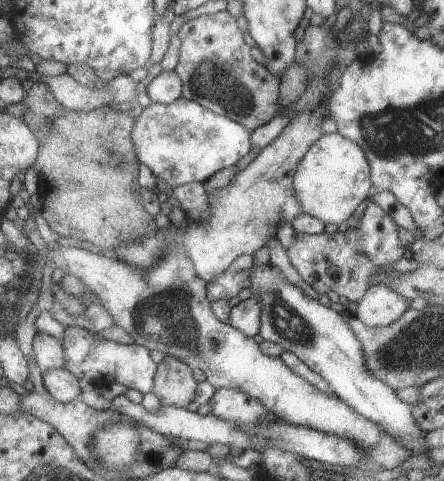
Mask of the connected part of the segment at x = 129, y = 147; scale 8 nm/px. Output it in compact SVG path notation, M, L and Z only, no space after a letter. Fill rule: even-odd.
M42 80L29 85L25 102L27 111L22 117L39 140L39 155L32 168L38 174L42 213L58 236L90 242L93 249L116 250L123 244L142 241L147 235L158 232L155 216L144 208L142 196L139 196L141 162L133 141L137 118L131 109L123 111L106 105L93 111L75 111L63 105Z

